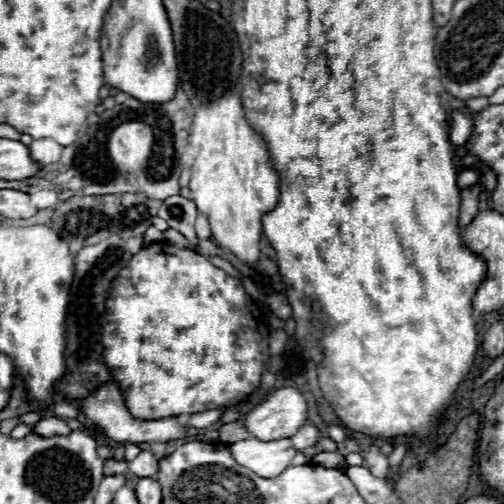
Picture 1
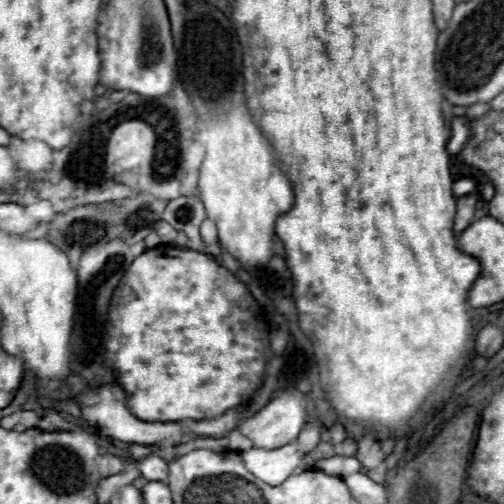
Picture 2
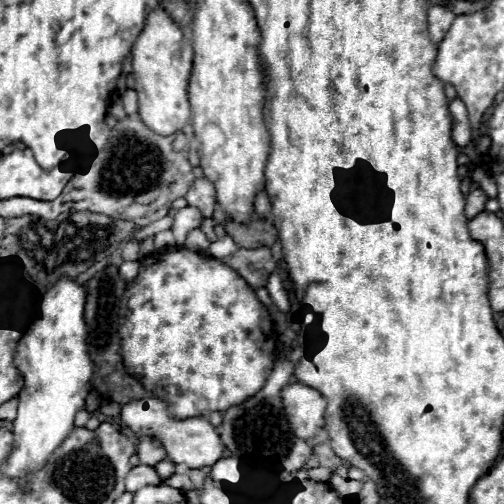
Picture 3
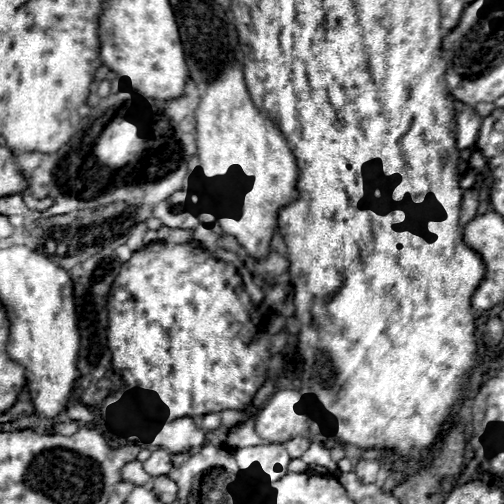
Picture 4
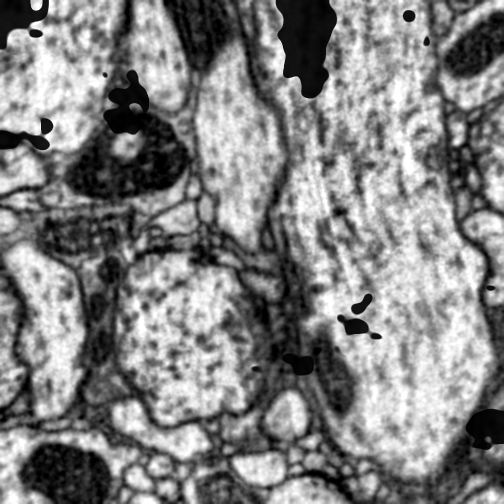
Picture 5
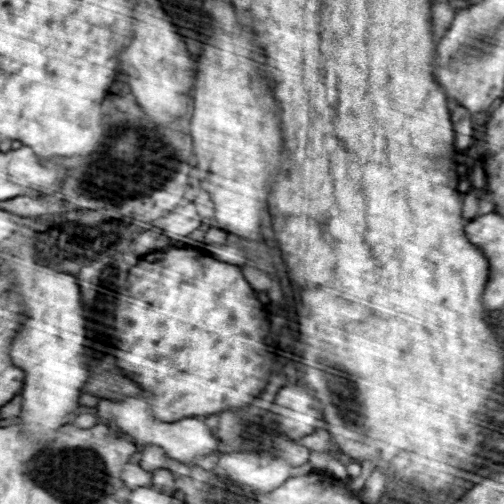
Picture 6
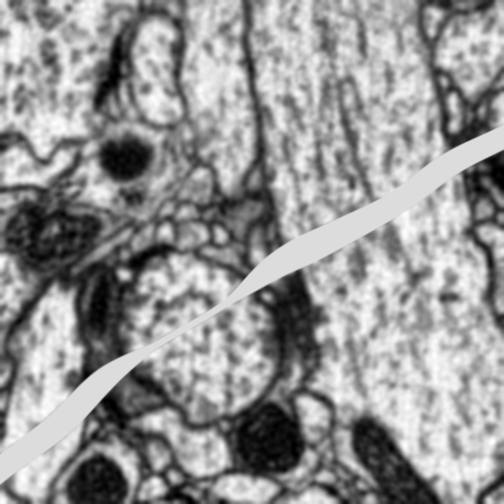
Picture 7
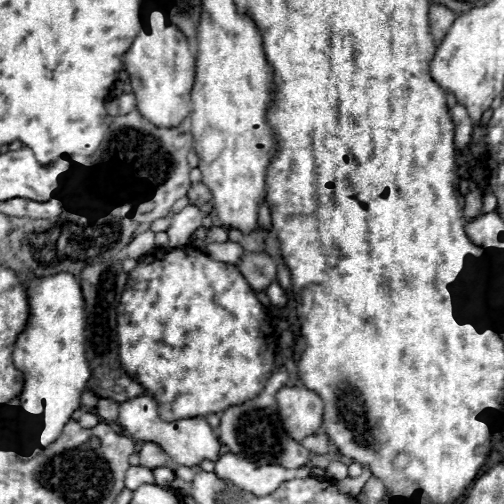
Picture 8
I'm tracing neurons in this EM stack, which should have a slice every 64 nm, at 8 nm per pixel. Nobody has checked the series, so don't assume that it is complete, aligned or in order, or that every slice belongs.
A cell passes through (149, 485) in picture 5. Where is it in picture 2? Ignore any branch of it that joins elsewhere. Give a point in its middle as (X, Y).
(110, 465)

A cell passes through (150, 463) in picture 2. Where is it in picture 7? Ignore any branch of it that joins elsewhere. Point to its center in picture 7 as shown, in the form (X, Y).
(158, 456)

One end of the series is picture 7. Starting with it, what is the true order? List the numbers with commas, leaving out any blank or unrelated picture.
7, 3, 8, 6, 5, 4, 1, 2

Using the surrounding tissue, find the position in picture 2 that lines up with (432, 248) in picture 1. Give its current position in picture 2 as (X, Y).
(431, 249)

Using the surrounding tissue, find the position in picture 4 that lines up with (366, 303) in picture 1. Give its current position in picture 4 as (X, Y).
(371, 306)

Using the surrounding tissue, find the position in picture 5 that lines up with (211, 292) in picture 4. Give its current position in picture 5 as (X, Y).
(211, 296)

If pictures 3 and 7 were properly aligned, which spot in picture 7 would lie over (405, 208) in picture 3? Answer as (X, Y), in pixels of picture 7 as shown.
(411, 217)

